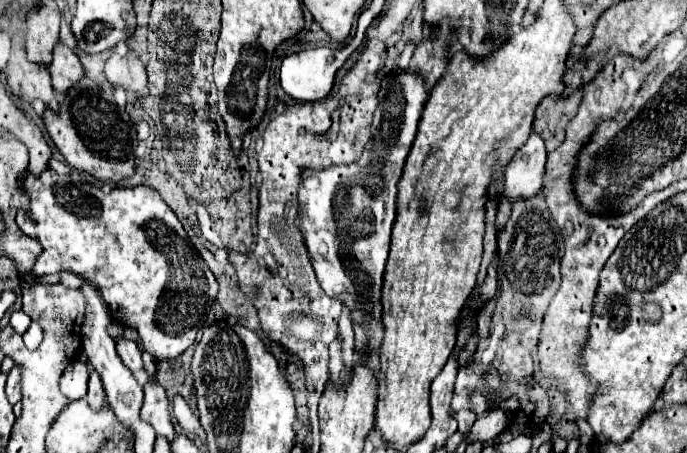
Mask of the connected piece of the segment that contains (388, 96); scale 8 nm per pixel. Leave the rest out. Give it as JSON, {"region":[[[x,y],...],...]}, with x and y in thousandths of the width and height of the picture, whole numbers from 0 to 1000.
{"region":[[[569,163],[555,181],[552,203],[552,238],[546,247],[540,274],[540,305],[528,327],[528,340],[520,358],[508,366],[479,366],[473,375],[447,375],[438,384],[435,406],[435,512],[444,530],[444,547],[450,556],[459,609],[464,631],[476,653],[496,662],[511,684],[514,728],[520,781],[531,786],[543,826],[552,812],[552,768],[557,751],[557,715],[555,715],[555,627],[557,596],[566,565],[569,534],[569,499],[575,490],[575,437],[578,437],[578,402],[587,380],[590,349],[607,296],[607,274],[613,265],[613,247],[622,221],[622,203],[616,190],[616,172],[604,163]]]}

